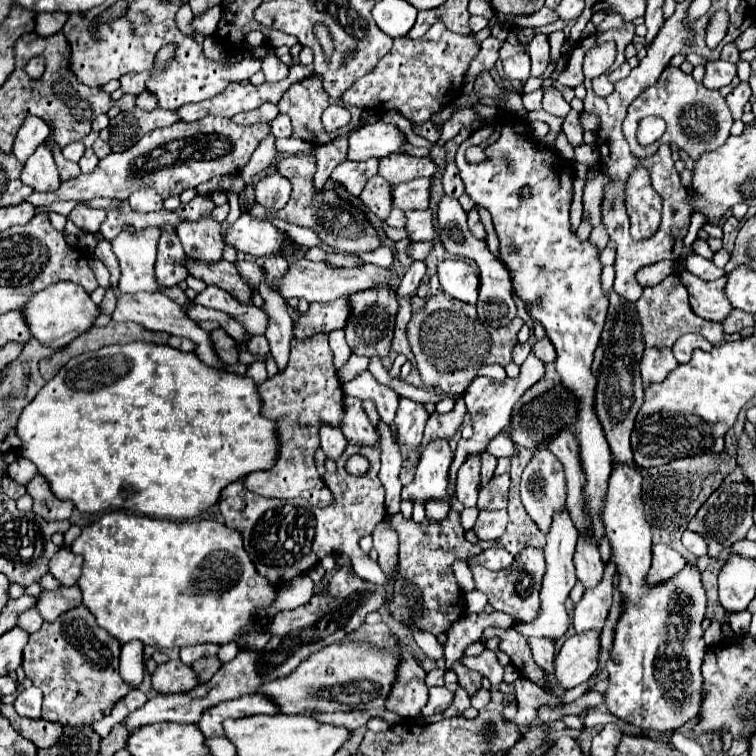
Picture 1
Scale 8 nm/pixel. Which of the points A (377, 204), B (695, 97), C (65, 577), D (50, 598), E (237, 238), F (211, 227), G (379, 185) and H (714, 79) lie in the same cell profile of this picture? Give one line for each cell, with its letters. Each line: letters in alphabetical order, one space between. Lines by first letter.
A G
B
C
D
E
F
H

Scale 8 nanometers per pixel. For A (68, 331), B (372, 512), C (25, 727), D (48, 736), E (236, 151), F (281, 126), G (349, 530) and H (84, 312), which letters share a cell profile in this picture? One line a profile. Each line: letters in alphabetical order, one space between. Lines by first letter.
A H
B G
C D
E
F

